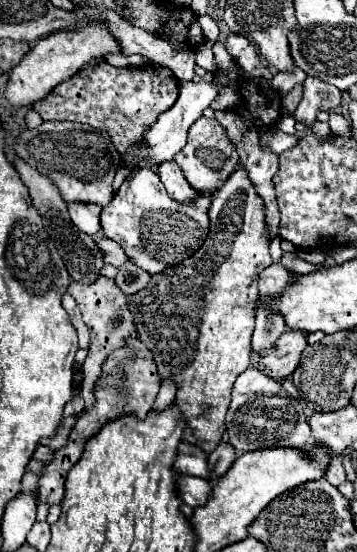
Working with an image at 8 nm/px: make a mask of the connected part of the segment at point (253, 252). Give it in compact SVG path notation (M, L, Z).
M236 169L232 177L216 191L208 211L210 231L204 245L180 265L168 267L164 273L152 275L150 283L130 297L130 311L136 321L138 337L154 353L162 379L174 379L178 385L174 403L186 417L186 435L190 443L212 453L222 441L224 417L228 401L232 401L232 385L236 377L250 367L250 337L254 331L254 313L258 301L258 275L272 263L270 233L266 227L264 201L258 197L246 169Z

